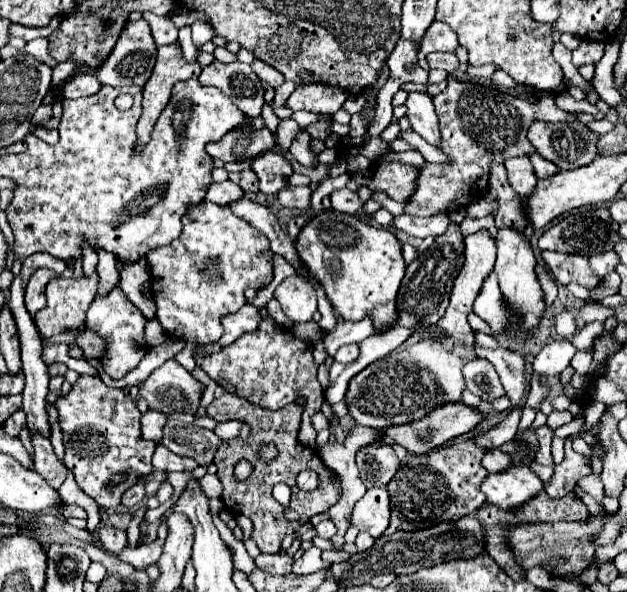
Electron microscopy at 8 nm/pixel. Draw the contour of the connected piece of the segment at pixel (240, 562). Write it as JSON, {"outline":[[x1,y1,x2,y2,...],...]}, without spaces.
{"outline":[[211,514,211,518,213,518,213,524,215,524,215,528,219,530,219,534,221,534,221,538,235,550,235,556,233,556,233,566,237,568,237,570,241,570,241,572,245,572,245,574,249,574,253,568,255,568,255,560,247,554,247,550,245,550,245,546,243,546,243,542,241,540,237,540,235,536,233,536,233,532,229,530,229,526,217,516,217,514]]}

